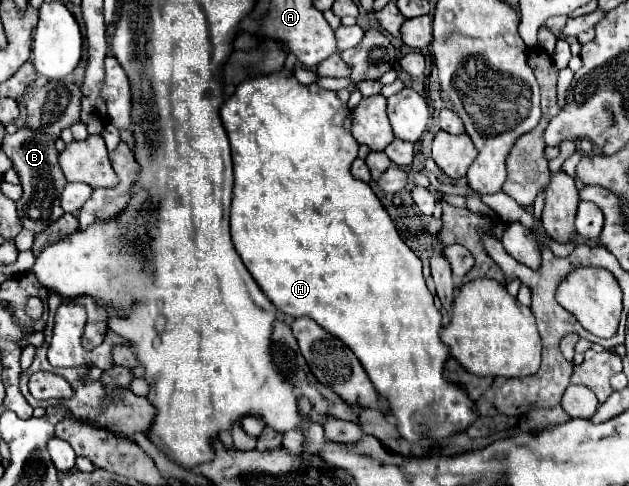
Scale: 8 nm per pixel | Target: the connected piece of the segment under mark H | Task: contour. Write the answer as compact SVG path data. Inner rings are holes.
M278 70L272 74L264 74L264 76L254 76L244 80L232 98L228 98L224 102L224 106L220 108L220 118L222 124L226 128L231 147L231 155L233 161L233 195L230 209L230 232L233 245L236 252L240 254L244 266L250 272L252 266L252 278L258 282L258 286L262 288L262 292L268 296L268 300L276 306L278 312L284 312L288 316L310 316L318 326L322 326L324 330L328 330L330 334L338 336L344 344L348 344L352 348L352 352L358 356L358 360L362 362L364 370L368 372L372 384L376 386L376 390L386 396L390 410L396 418L396 426L398 432L410 440L416 442L424 436L428 438L448 438L456 432L460 432L462 428L466 428L468 424L472 424L478 416L476 412L476 404L468 398L468 394L458 388L456 384L446 382L446 378L442 376L442 364L446 362L448 348L440 342L440 322L442 322L442 314L436 310L434 306L434 298L430 294L430 290L426 288L424 276L422 276L422 262L420 258L402 242L402 238L396 232L394 222L390 220L388 212L384 210L382 202L378 200L378 196L374 194L374 190L356 180L350 174L350 166L356 160L358 154L358 142L352 138L350 132L344 130L344 118L348 114L348 106L342 104L342 100L338 98L336 92L330 90L322 90L318 84L312 86L302 86L296 76L292 76L288 70Z

